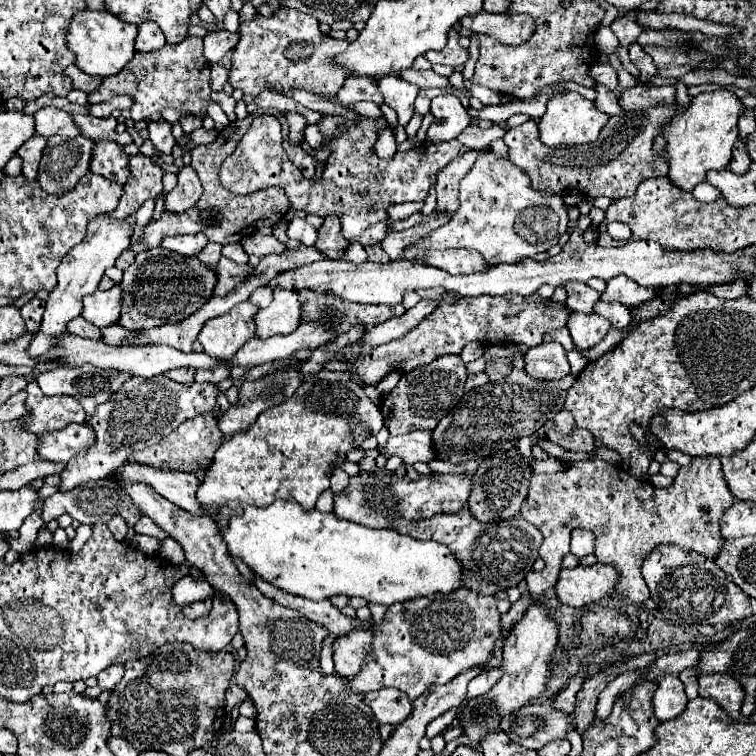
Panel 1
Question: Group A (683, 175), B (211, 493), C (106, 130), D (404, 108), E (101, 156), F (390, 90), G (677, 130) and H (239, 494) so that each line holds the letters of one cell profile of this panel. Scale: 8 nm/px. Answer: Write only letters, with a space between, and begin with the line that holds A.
A G
B H
C
D F
E

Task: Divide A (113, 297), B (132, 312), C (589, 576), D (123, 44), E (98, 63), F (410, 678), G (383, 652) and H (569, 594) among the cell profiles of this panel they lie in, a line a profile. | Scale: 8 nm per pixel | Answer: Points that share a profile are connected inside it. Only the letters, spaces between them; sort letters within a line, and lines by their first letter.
A
B
C H
D E
F G

